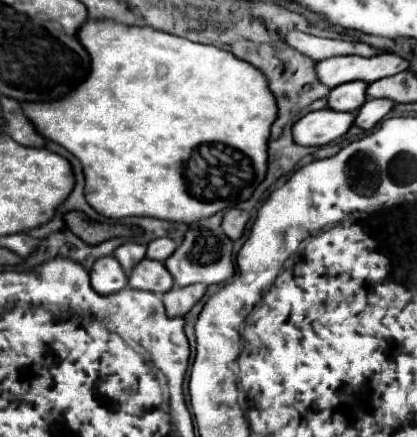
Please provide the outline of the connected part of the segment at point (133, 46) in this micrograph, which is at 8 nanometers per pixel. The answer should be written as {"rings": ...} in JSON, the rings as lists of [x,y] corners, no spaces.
{"rings":[[[90,20],[82,26],[78,32],[78,40],[88,50],[92,58],[90,74],[88,78],[74,88],[68,96],[56,100],[56,102],[34,102],[34,104],[22,104],[26,110],[26,116],[34,122],[36,130],[50,138],[52,142],[58,142],[66,150],[70,150],[84,166],[86,176],[86,200],[88,204],[100,212],[106,218],[126,218],[126,216],[150,216],[158,220],[170,220],[170,222],[200,222],[204,218],[210,218],[212,214],[232,208],[240,202],[246,202],[254,190],[260,186],[260,182],[266,178],[268,170],[268,140],[270,140],[270,128],[278,114],[278,102],[274,102],[274,94],[270,94],[266,76],[256,70],[256,66],[236,58],[234,54],[220,50],[216,46],[198,44],[180,36],[172,36],[166,32],[158,32],[152,28],[136,28],[136,26],[124,26],[124,24],[112,24],[110,20]]]}

